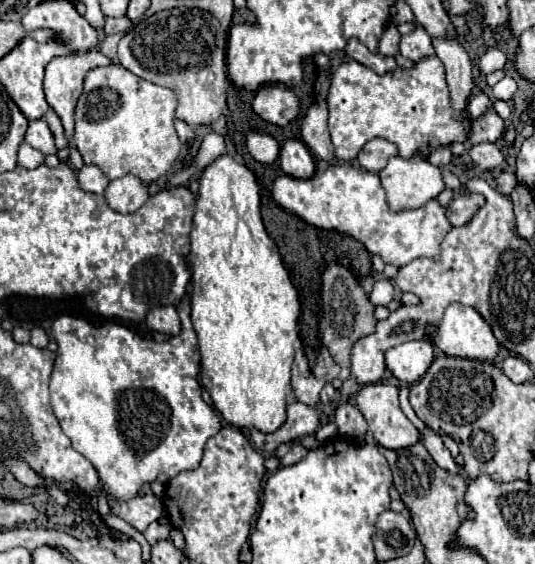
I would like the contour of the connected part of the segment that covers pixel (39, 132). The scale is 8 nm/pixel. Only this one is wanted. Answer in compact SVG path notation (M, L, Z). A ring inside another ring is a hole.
M43 119L29 121L29 129L25 133L25 143L43 151L45 155L55 155L57 153L55 143L53 143L53 135L51 135L51 131L49 131L49 127Z

